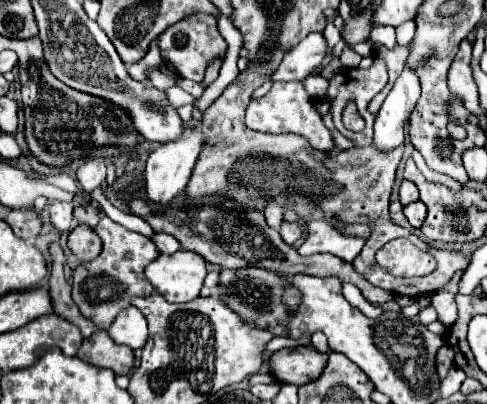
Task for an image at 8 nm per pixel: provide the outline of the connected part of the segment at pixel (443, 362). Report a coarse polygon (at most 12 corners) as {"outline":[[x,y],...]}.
{"outline":[[448,345],[438,349],[436,371],[444,379],[454,365],[454,353]]}

